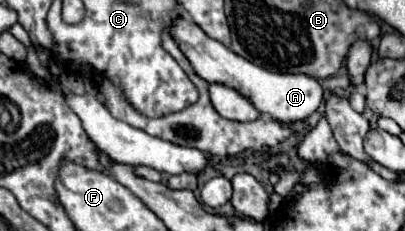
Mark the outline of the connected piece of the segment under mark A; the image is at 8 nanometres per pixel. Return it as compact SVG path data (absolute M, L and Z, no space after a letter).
M179 17L175 25L169 29L169 33L177 39L181 51L191 61L193 69L199 77L203 77L207 83L221 83L235 91L239 91L245 99L249 99L255 109L263 115L269 115L277 119L279 123L295 123L305 121L323 101L323 89L317 79L307 75L293 75L293 73L271 73L267 69L261 69L259 65L243 59L241 55L233 53L223 43L207 37L199 25L193 21Z

